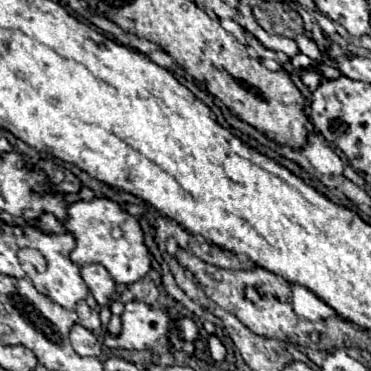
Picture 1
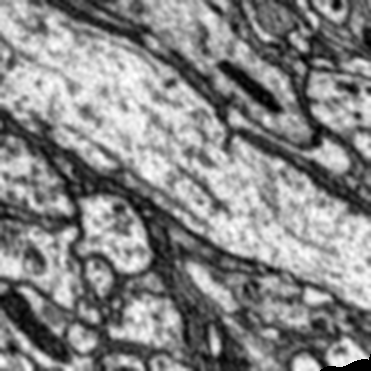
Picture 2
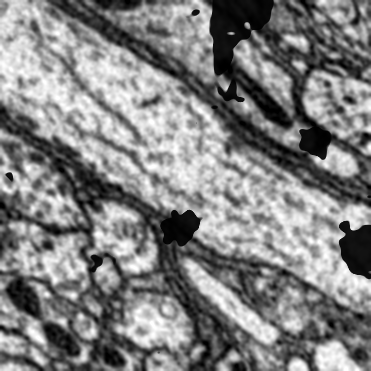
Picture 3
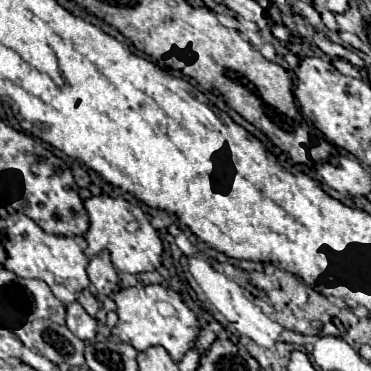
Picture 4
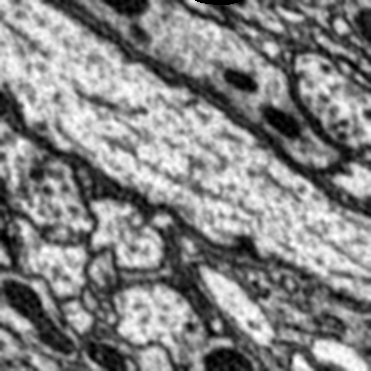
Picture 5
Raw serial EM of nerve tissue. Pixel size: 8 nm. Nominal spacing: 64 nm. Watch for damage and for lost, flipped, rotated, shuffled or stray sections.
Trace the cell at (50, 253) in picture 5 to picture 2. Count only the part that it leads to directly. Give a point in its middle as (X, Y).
(3, 244)

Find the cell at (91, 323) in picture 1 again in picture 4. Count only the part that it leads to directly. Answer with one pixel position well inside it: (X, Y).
(88, 302)

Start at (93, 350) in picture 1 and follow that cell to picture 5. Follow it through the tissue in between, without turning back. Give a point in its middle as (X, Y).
(82, 321)

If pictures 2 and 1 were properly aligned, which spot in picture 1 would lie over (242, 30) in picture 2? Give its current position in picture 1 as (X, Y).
(237, 31)

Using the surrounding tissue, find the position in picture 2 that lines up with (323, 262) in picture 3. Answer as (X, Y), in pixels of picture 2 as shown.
(317, 261)

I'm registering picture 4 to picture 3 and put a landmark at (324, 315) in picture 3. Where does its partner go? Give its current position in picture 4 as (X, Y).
(328, 315)

